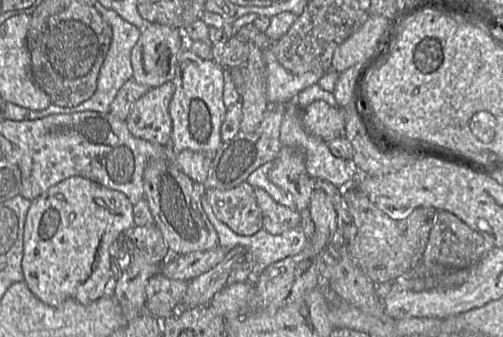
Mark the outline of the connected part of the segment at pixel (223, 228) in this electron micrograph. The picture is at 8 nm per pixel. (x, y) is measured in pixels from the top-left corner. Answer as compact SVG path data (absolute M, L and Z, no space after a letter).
M203 196L201 204L208 220L210 221L210 223L213 225L213 227L217 232L219 239L219 246L221 246L223 249L225 249L228 252L236 247L242 247L247 252L247 258L231 271L227 279L226 285L248 282L248 281L252 282L254 275L259 274L267 266L277 261L298 254L304 249L307 243L307 237L304 234L302 224L300 224L295 229L288 230L279 235L267 233L265 230L262 229L259 232L255 233L254 235L242 236L233 232L226 224L224 224L215 216L211 205Z

